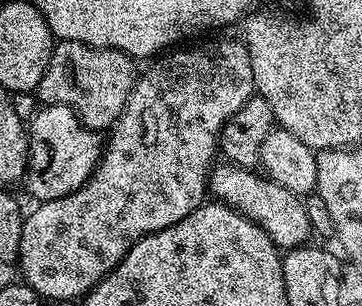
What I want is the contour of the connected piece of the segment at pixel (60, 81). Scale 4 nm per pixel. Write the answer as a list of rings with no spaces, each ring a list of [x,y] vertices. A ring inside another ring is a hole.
[[[58,41],[48,59],[44,79],[40,79],[38,84],[36,97],[39,97],[42,105],[69,105],[83,125],[95,131],[102,131],[113,126],[128,103],[128,95],[133,91],[136,80],[134,65],[135,62],[129,55],[118,49],[108,49],[100,45],[85,45],[79,41]]]

